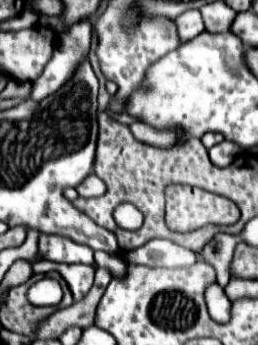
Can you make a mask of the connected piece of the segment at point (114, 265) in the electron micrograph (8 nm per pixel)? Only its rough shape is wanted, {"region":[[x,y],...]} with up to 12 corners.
{"region":[[96,251],[96,265],[122,277],[128,269],[116,255]]}

